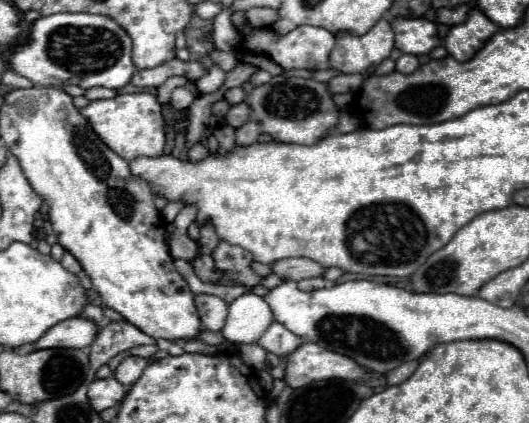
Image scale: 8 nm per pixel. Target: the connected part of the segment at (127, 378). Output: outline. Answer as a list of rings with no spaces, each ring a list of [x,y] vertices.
[[[127,357],[123,359],[123,363],[117,367],[115,371],[115,379],[119,383],[123,383],[125,387],[131,387],[143,373],[143,369],[151,363],[151,359],[143,359],[143,357]]]

